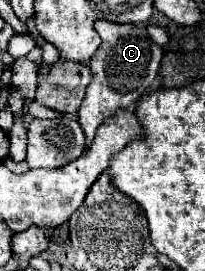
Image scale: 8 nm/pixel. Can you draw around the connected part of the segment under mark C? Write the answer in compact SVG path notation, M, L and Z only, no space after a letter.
M96 22L96 32L102 38L102 44L94 58L90 60L90 70L94 74L92 84L88 86L86 98L78 110L80 126L86 132L86 148L96 136L98 126L114 116L118 108L134 106L142 94L154 84L162 60L162 46L158 46L146 32L146 26L136 24L112 24Z

